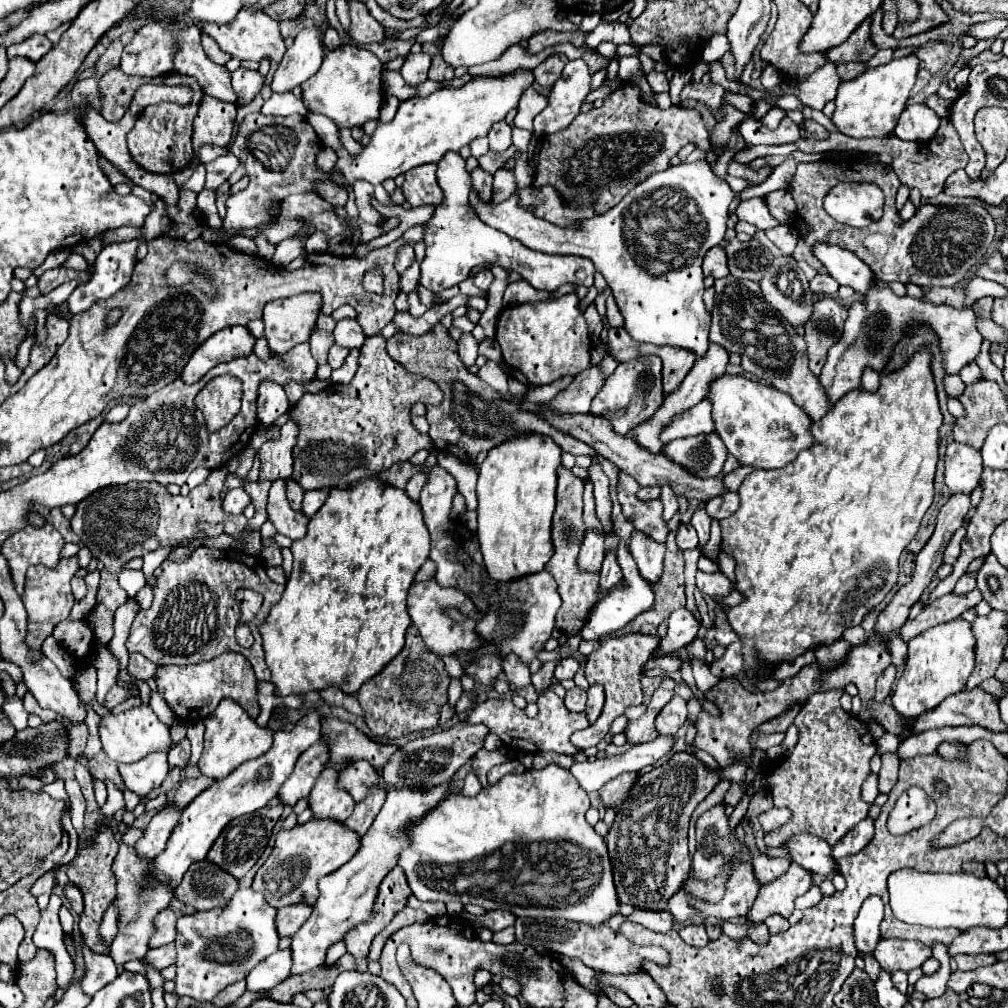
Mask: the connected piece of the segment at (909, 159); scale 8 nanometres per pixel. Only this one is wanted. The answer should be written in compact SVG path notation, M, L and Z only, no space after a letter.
M942 119L940 121L940 129L936 131L936 137L932 137L930 141L900 141L898 137L884 137L884 139L850 139L842 133L830 133L828 139L824 141L812 141L812 139L800 139L794 143L786 143L786 145L758 145L743 149L734 154L733 159L739 163L749 164L758 157L782 156L786 157L792 151L804 151L804 153L824 153L824 151L860 151L860 153L888 153L892 155L892 163L890 167L894 169L896 177L900 179L902 185L906 185L908 189L918 189L922 193L924 199L936 197L942 189L944 189L944 181L950 173L954 173L956 169L964 169L968 163L968 155L964 153L964 147L960 143L960 137L952 125L950 119Z

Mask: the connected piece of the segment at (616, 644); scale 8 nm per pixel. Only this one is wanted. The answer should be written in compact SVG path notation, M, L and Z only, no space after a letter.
M632 633L632 635L618 635L618 637L604 637L600 639L600 647L592 651L586 659L586 679L588 683L598 683L604 687L606 693L606 703L596 719L588 729L576 731L572 735L572 745L578 749L586 747L596 747L608 733L610 723L624 713L626 707L630 705L640 705L642 703L642 689L640 689L640 675L642 675L642 665L650 659L652 651L658 645L658 637L644 635L644 633Z

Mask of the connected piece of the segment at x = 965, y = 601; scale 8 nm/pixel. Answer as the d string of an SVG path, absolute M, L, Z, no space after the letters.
M978 589L964 593L964 595L948 593L944 597L938 597L928 607L924 607L916 619L908 619L906 625L902 627L900 635L904 641L910 641L912 637L920 635L922 631L926 631L938 623L946 623L946 621L960 617L966 609L972 609L980 601L982 601L982 595Z

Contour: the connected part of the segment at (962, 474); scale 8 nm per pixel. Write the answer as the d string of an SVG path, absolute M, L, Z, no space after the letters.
M950 443L944 457L944 483L952 493L970 495L980 481L982 457L970 445Z

